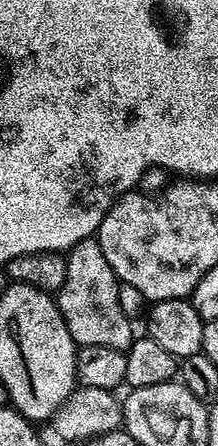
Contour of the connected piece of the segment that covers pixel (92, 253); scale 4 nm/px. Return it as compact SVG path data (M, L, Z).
M87 238L66 254L66 280L58 291L58 305L77 347L105 346L127 351L134 341L132 322L120 303L122 283L106 260L99 241Z

